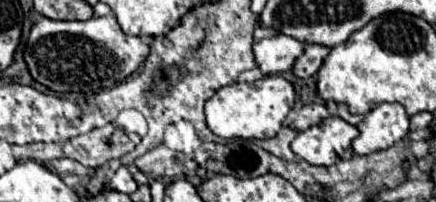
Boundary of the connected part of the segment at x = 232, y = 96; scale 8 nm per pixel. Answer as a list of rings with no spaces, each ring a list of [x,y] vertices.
[[[263,76],[247,84],[229,84],[219,88],[205,102],[207,128],[219,138],[273,138],[295,102],[293,84],[281,76]]]

